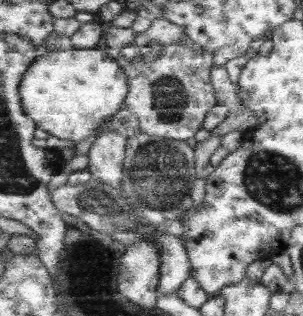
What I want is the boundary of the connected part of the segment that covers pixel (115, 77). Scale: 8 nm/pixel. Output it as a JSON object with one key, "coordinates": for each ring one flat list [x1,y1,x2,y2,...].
{"coordinates":[[105,47,91,50,42,52,19,86,27,116,39,129,74,144,99,137,99,128,117,112,124,113,130,83,118,60,106,54]]}

